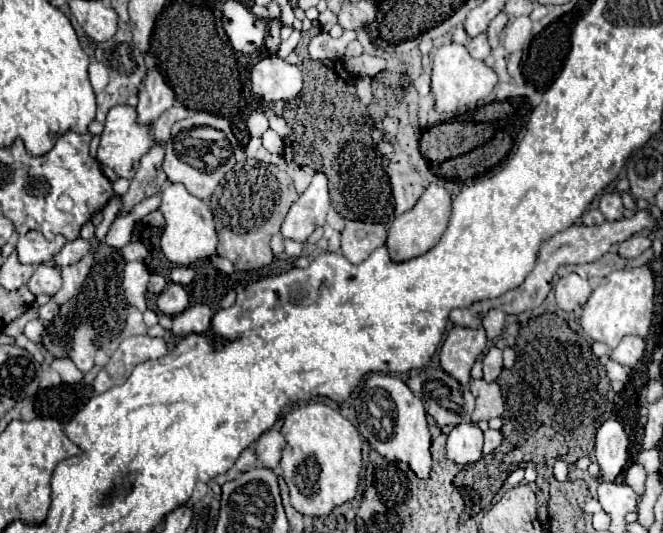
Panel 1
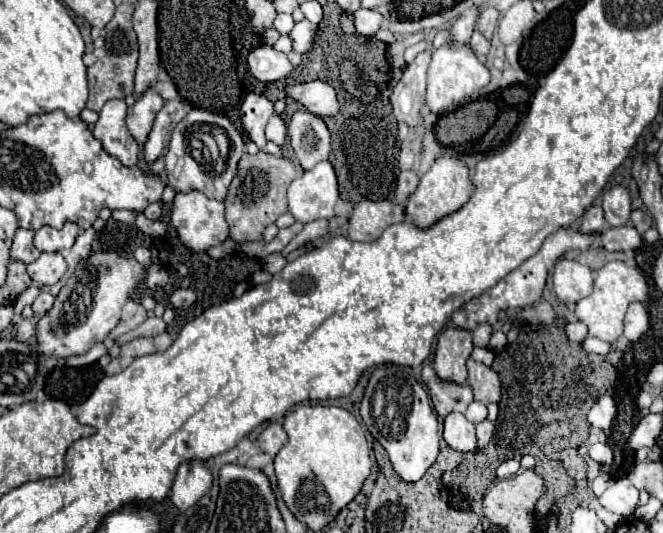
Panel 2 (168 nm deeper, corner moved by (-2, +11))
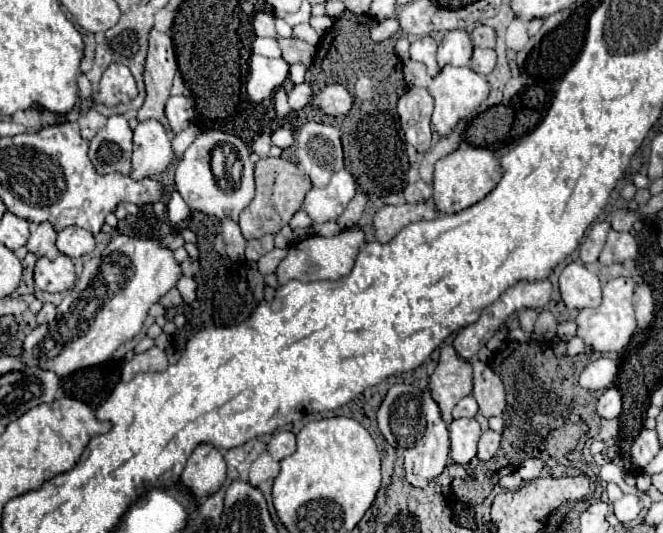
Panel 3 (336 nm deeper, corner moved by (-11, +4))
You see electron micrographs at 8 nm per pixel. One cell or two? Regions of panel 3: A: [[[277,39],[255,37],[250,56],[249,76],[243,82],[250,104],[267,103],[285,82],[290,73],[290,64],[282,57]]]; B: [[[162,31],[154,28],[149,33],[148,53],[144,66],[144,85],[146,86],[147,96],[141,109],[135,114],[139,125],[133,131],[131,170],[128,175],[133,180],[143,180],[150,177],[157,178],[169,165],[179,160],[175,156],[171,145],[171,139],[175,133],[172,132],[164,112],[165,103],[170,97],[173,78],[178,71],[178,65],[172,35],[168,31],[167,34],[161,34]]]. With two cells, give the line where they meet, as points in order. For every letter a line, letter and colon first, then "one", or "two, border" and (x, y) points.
A: two, border (253, 53), (269, 57), (281, 57)
B: two, border (139, 123), (146, 119), (156, 119), (172, 135)

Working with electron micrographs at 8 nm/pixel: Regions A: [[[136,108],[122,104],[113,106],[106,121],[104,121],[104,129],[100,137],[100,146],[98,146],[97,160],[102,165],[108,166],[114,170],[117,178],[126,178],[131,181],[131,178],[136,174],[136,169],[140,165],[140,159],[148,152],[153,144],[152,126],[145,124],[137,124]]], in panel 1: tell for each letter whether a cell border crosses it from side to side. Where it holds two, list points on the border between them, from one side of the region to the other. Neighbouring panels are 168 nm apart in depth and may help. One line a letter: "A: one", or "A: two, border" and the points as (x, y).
A: one

